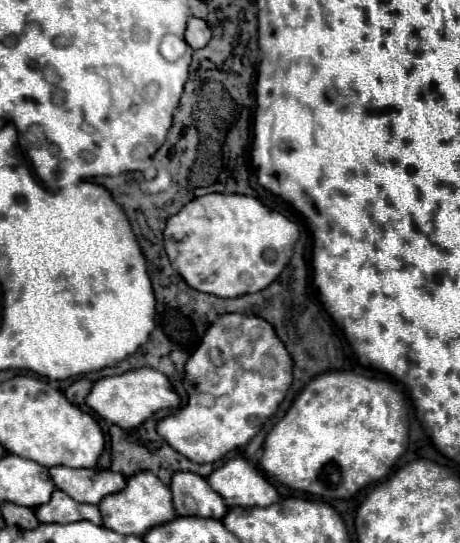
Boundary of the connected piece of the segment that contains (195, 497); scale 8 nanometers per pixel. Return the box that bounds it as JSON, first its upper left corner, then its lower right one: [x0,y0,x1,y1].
[170,473,228,519]

